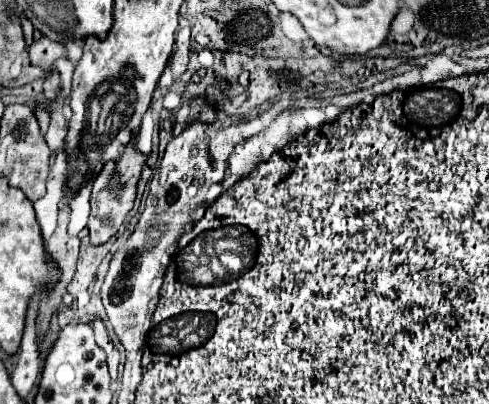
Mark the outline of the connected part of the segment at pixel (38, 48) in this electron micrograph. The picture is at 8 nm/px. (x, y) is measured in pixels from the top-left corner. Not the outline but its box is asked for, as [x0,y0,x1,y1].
[29,38,67,74]

